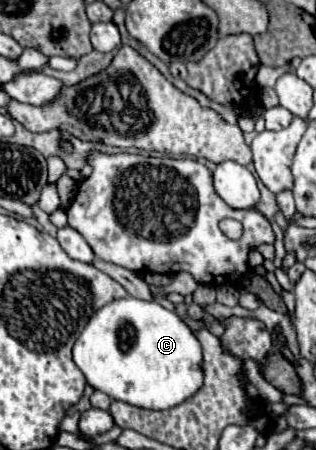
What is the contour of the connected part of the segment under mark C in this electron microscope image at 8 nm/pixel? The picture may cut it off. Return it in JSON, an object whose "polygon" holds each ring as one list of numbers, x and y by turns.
{"polygon":[[136,297,116,299,104,305,88,321,78,337,74,349,74,363,84,373,88,385,112,399,146,409,170,409,202,387,202,347,190,327,174,313,156,301,142,301]]}

